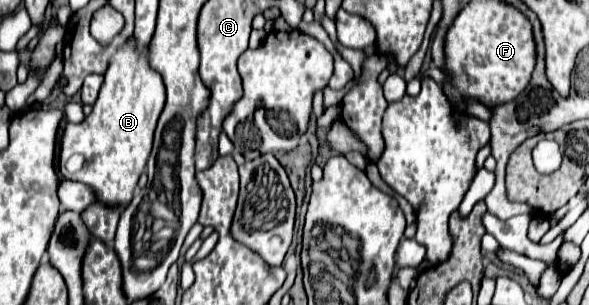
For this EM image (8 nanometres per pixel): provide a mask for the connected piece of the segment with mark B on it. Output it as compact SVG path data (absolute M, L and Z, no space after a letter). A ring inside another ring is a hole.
M131 36L123 46L117 48L113 60L109 62L93 112L81 124L67 124L65 128L59 158L59 170L63 178L91 186L97 192L99 202L105 202L107 206L127 206L147 164L153 132L163 106L165 84L161 74L149 64L149 46L141 46L135 36ZM73 154L85 156L83 168L75 174L65 168Z

